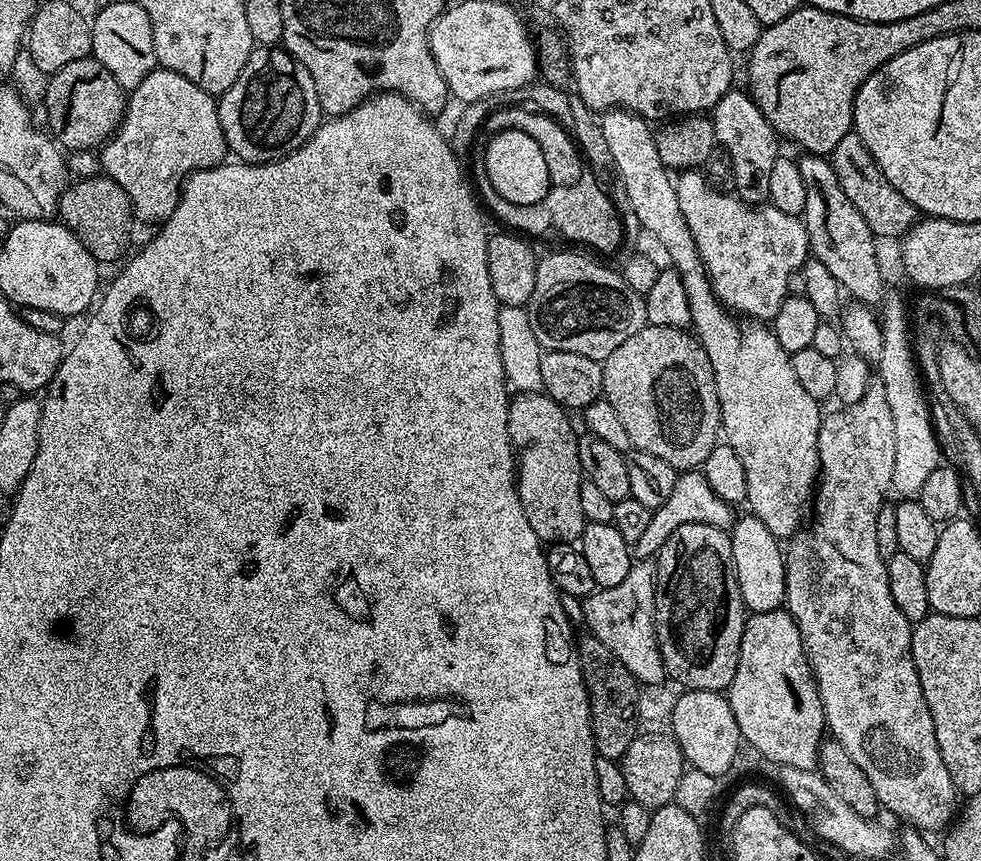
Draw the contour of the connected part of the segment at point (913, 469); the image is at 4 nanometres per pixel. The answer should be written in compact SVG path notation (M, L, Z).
M892 290L885 291L882 309L878 314L884 339L878 357L878 384L884 389L886 402L890 402L890 414L894 414L894 474L891 491L901 492L899 495L904 498L916 498L919 497L926 478L930 478L930 474L941 467L942 453L936 441L936 431L932 429L926 388L917 367L914 344L910 339L909 309L904 309L903 298Z

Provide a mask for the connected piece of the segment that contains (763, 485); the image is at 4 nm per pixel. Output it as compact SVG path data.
M609 109L601 116L603 116L603 118L600 118L599 125L603 132L603 138L606 140L606 146L610 149L611 157L614 158L617 176L619 176L620 182L626 190L626 196L630 201L630 206L634 209L634 214L638 217L640 227L645 233L649 232L649 234L668 251L668 256L672 259L669 260L671 267L675 268L682 280L682 286L686 288L686 298L690 302L690 318L692 319L690 325L691 331L694 333L696 339L699 340L701 346L706 350L706 358L710 358L710 366L714 370L714 382L716 383L716 393L718 394L718 402L720 403L720 426L722 436L726 443L732 447L734 454L738 454L738 459L742 462L742 470L746 470L747 507L752 507L749 508L751 515L757 516L761 522L766 525L766 530L770 530L770 534L774 534L778 538L791 538L797 535L798 528L796 528L796 523L799 522L800 515L802 515L807 508L809 511L810 505L814 500L814 493L818 488L818 477L820 476L818 438L820 437L820 421L822 419L822 411L820 412L821 405L814 398L810 398L810 394L806 394L802 382L798 382L798 374L794 374L791 355L786 350L782 350L782 346L778 343L778 338L773 334L771 327L765 326L760 322L744 322L744 325L740 325L739 322L741 323L741 321L720 303L716 293L712 291L712 284L708 281L708 268L706 267L705 257L698 254L698 250L696 249L698 243L697 237L692 237L691 228L693 227L690 225L690 222L682 216L676 187L669 169L664 166L660 154L658 154L658 150L655 146L654 132L649 126L649 123L644 120L643 117L639 117L627 109Z

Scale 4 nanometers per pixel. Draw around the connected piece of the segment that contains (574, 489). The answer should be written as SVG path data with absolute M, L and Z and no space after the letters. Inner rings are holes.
M543 391L521 392L513 395L508 402L508 437L516 457L516 493L520 496L526 522L530 522L530 530L534 530L540 541L548 546L576 544L586 523L580 497L582 473L576 445L578 432L572 429L568 416L566 409Z

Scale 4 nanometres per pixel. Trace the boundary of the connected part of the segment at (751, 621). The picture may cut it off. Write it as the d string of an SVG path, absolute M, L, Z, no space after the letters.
M777 610L775 612L754 612L744 621L744 633L740 643L740 653L738 654L738 670L734 674L732 684L726 690L728 705L730 710L734 710L734 718L740 727L740 734L743 743L754 749L755 752L761 752L768 760L773 760L775 764L785 764L795 768L816 768L820 758L820 745L826 736L826 725L824 723L824 707L818 694L816 678L812 674L812 668L808 665L808 656L804 653L804 643L798 634L798 626L794 618L787 610Z

